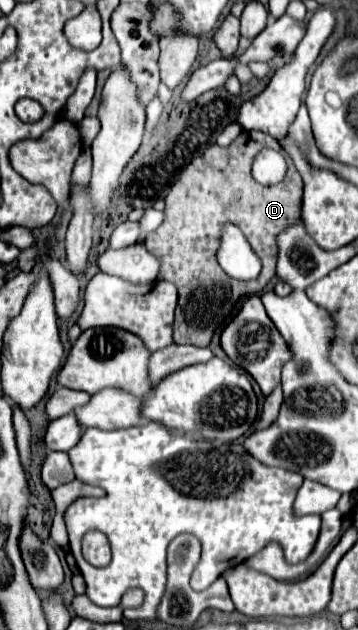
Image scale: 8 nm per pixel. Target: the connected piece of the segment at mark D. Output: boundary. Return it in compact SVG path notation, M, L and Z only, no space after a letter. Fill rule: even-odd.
M242 131L240 137L230 147L222 149L218 145L212 145L202 155L196 155L193 161L182 167L180 179L170 187L168 195L164 198L164 211L166 211L164 223L156 231L152 231L144 241L148 251L152 251L152 255L156 255L160 259L160 265L162 265L160 277L168 279L178 289L178 307L176 307L176 321L174 321L174 327L176 327L174 343L188 343L188 345L208 347L214 333L218 329L222 329L226 323L230 323L238 315L238 311L242 309L244 299L262 293L262 289L276 275L276 261L278 261L276 237L282 231L286 231L288 227L292 227L300 219L302 179L300 179L298 171L294 169L292 161L288 159L286 177L278 185L264 187L264 185L256 183L254 177L252 177L252 161L264 147L274 149L274 151L282 151L278 141L272 139L270 135L264 135L260 131ZM226 223L238 225L240 231L244 233L244 237L248 239L250 247L254 249L254 253L260 257L262 273L260 273L260 277L256 281L230 279L222 271L222 267L218 265L216 253L218 253L218 247L220 247L222 227Z

